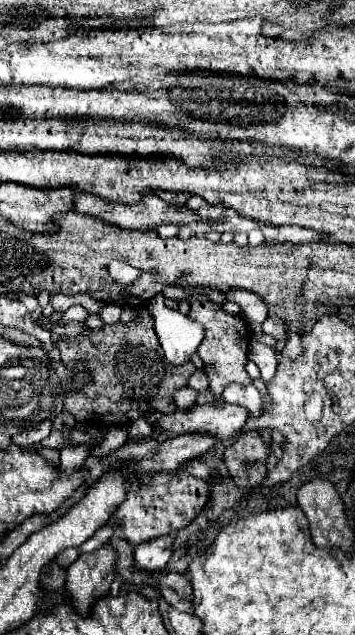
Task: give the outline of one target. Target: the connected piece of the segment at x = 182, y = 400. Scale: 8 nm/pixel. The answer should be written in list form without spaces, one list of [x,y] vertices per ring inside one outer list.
[[[183,387],[179,391],[175,391],[173,395],[173,403],[177,405],[177,409],[191,409],[195,403],[197,403],[197,397],[199,393],[191,387]]]

